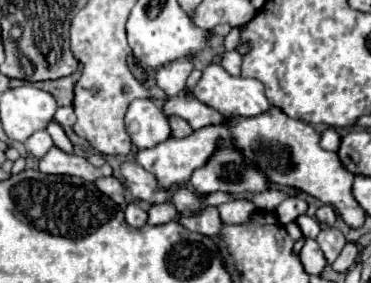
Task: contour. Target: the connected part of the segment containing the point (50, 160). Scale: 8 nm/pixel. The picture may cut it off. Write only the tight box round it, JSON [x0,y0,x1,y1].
[40,147,112,181]

